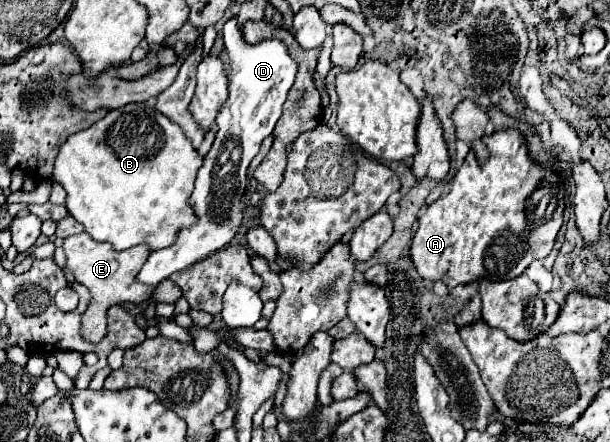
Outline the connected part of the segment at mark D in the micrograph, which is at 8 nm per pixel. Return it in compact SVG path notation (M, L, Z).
M229 18L223 26L225 48L231 58L231 68L227 72L229 78L229 98L219 112L217 126L219 132L211 150L205 156L203 166L195 178L195 190L191 194L191 204L197 214L195 226L183 228L177 234L175 246L155 250L149 254L141 272L137 274L137 282L145 286L157 286L161 280L169 278L173 272L191 266L203 256L213 254L215 250L229 244L243 220L243 194L247 186L247 168L253 156L259 152L261 142L273 132L283 102L287 98L289 88L295 82L297 64L287 54L287 48L279 40L264 40L257 46L247 46L243 42L241 30L237 28L237 18Z

